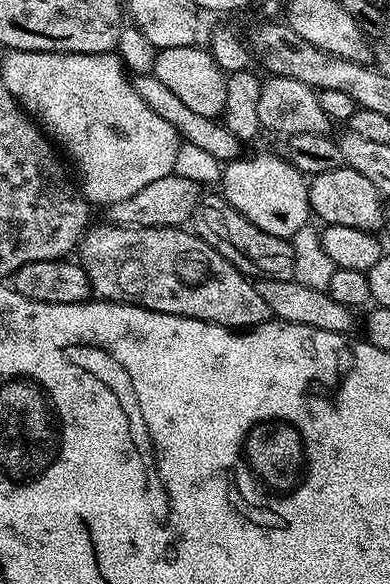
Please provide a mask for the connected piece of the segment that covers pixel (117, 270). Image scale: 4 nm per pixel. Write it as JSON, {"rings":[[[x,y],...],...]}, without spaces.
{"rings":[[[100,222],[96,228],[84,231],[77,245],[77,260],[89,278],[92,293],[101,300],[136,304],[154,312],[188,316],[236,330],[254,328],[272,319],[255,284],[221,258],[213,246],[183,226],[126,228]]]}

